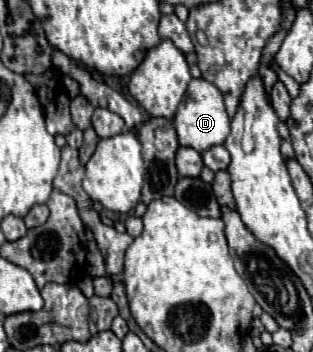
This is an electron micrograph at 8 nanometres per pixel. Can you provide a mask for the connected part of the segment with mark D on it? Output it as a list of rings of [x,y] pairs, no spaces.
[[[203,77],[193,79],[173,117],[173,125],[175,125],[181,147],[191,147],[191,149],[203,153],[215,145],[223,145],[229,135],[229,117],[225,113],[223,95],[219,93],[219,89],[211,83],[207,83]]]

